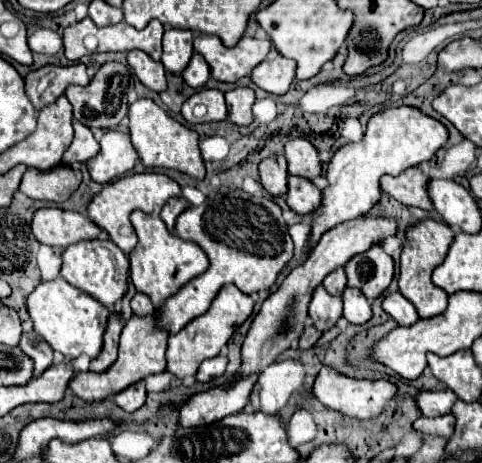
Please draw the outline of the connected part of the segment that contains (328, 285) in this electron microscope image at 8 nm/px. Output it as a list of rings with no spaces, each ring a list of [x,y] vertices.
[[[339,267],[335,271],[331,271],[325,279],[323,279],[323,287],[327,289],[329,295],[341,295],[343,289],[347,287],[347,277],[345,277],[345,269]]]

